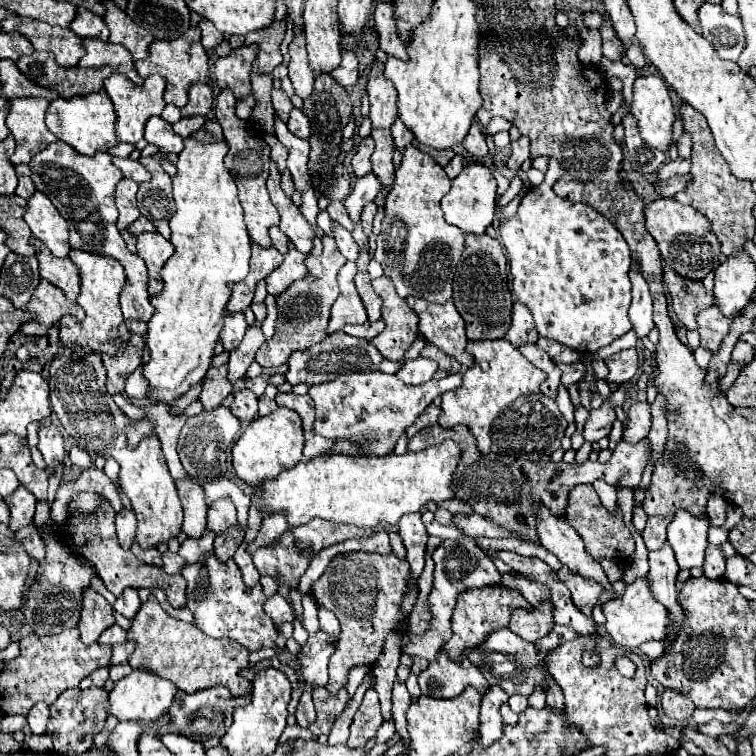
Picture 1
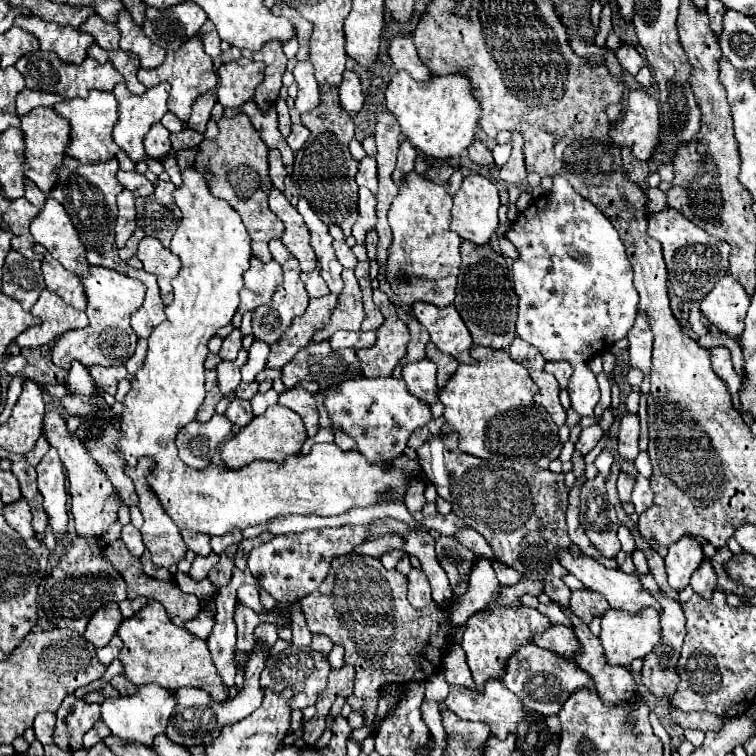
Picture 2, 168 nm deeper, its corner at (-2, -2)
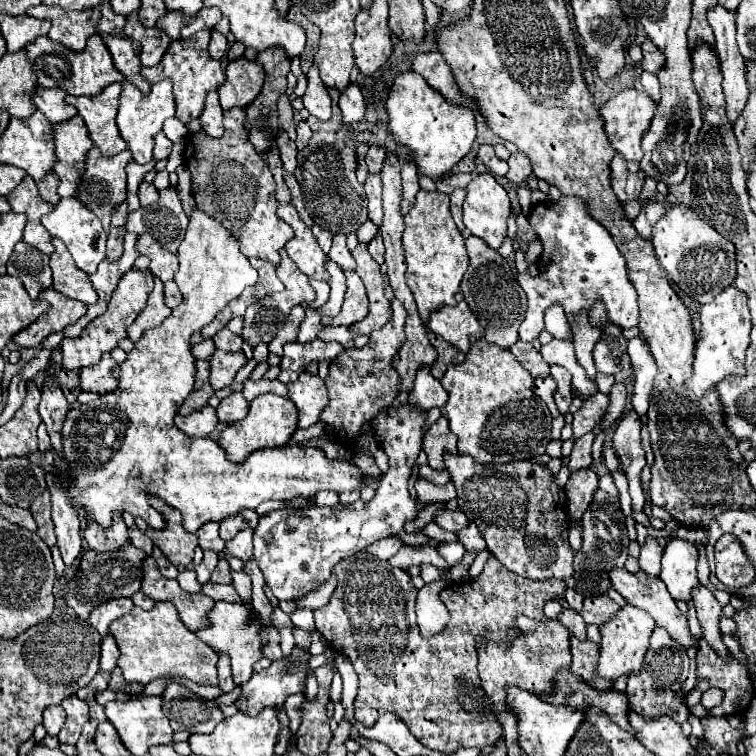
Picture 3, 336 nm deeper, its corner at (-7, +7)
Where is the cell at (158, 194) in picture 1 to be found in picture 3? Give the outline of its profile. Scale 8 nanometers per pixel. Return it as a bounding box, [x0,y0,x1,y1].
[127,186,189,252]

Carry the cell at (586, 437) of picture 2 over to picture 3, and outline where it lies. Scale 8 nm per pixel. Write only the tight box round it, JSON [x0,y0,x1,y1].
[569,432,595,470]

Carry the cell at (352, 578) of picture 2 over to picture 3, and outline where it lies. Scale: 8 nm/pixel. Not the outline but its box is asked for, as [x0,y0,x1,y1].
[315,552,565,754]

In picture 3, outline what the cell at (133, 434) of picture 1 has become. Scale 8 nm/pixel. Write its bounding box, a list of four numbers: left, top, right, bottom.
[57,206,365,532]

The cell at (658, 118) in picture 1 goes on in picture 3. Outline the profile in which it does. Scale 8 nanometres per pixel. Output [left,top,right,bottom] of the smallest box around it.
[601,90,657,160]

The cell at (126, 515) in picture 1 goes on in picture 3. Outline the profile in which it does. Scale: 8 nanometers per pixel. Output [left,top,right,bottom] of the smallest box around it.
[129,526,153,554]

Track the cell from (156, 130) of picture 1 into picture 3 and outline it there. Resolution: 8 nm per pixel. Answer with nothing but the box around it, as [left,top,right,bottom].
[155,132,173,160]

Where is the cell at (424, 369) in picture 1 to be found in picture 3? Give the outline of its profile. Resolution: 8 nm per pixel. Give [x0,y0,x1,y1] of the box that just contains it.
[409,368,447,410]

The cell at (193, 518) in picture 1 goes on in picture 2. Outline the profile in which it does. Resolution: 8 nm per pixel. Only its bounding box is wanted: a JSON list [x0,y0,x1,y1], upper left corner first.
[182,531,212,555]

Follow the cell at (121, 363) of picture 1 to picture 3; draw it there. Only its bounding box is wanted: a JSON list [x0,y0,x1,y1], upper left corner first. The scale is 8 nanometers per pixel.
[79,352,119,394]

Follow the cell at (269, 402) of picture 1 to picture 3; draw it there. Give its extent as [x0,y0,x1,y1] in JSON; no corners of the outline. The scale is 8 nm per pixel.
[243,380,288,402]

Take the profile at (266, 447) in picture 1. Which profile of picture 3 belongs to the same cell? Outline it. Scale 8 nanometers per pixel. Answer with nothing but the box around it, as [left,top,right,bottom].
[219,394,299,462]

